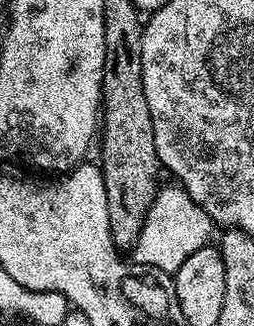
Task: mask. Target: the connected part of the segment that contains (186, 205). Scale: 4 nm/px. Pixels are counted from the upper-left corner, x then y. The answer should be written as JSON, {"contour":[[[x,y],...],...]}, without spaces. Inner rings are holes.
{"contour":[[[179,184],[173,186],[162,185],[158,189],[155,200],[151,204],[151,208],[145,217],[145,223],[141,229],[141,235],[136,246],[133,247],[131,254],[140,265],[143,266],[160,266],[161,271],[165,274],[174,275],[177,269],[183,264],[183,260],[187,260],[187,256],[191,256],[191,252],[195,252],[199,248],[203,248],[212,238],[215,229],[215,223],[207,216],[207,212],[195,204],[195,200],[191,200],[191,196]]]}

